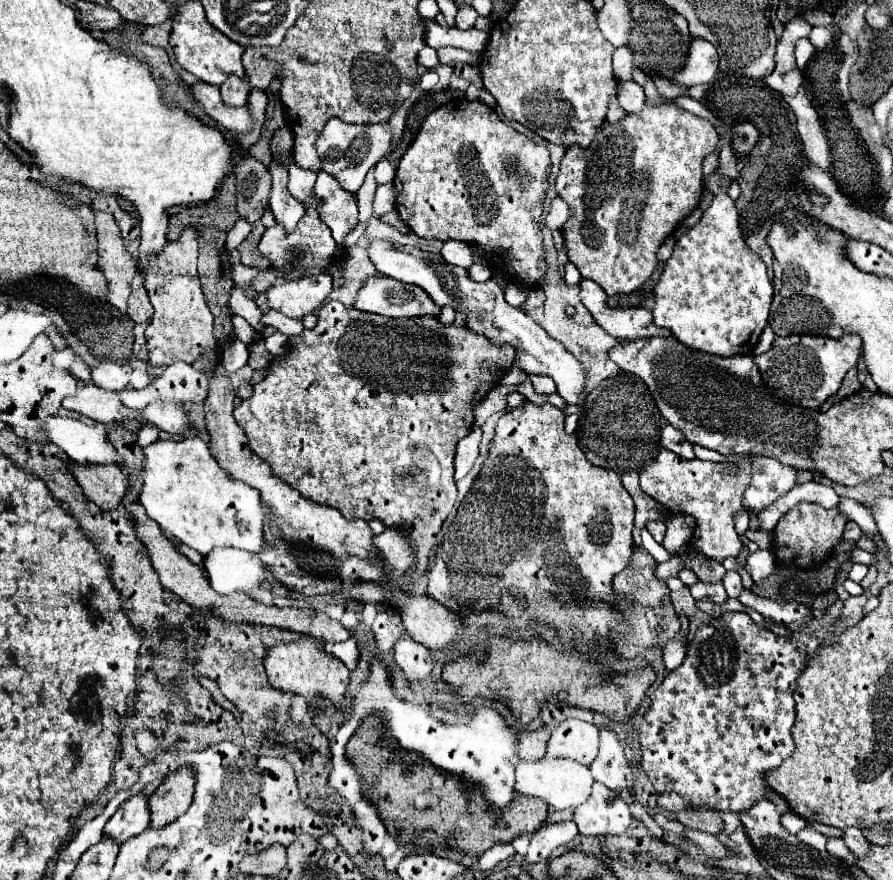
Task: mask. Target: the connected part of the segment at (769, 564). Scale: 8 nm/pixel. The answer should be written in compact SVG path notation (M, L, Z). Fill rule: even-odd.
M756 550L746 560L746 570L750 572L754 584L770 576L777 568L778 562L770 550Z

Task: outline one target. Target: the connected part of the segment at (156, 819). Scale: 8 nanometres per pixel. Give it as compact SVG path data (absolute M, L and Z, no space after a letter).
M184 766L176 770L176 774L168 776L150 796L148 808L150 808L150 828L162 828L176 818L180 818L194 794L194 772L192 768Z

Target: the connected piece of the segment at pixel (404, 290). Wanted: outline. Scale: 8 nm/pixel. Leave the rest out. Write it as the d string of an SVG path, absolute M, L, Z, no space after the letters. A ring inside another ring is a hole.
M386 276L370 278L358 292L354 308L364 312L376 312L388 318L416 318L440 314L440 306L432 304L422 288Z

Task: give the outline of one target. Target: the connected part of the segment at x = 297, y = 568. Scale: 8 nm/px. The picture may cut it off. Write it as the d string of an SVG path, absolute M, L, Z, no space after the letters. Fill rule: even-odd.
M206 372L206 376L212 380L208 400L204 402L210 452L232 480L240 480L260 490L262 506L272 512L272 518L268 518L264 524L264 540L268 542L270 550L258 552L262 564L282 586L304 596L340 594L342 588L348 590L358 580L378 582L380 576L384 576L384 570L380 568L380 558L376 552L372 552L372 530L368 522L348 522L344 516L340 516L340 512L306 500L294 488L272 476L268 464L250 452L248 438L232 416L236 394L230 380L222 374L216 376L214 372Z

